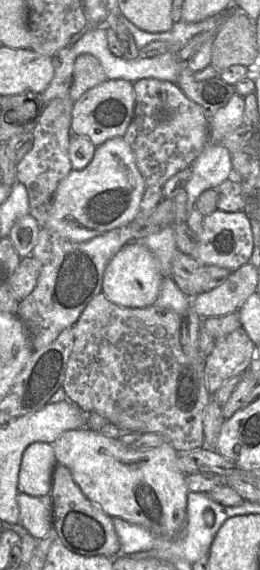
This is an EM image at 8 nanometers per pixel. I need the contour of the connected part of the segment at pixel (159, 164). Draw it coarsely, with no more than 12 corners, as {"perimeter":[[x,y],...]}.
{"perimeter":[[133,83],[124,135],[145,186],[163,187],[209,143],[176,83]]}

